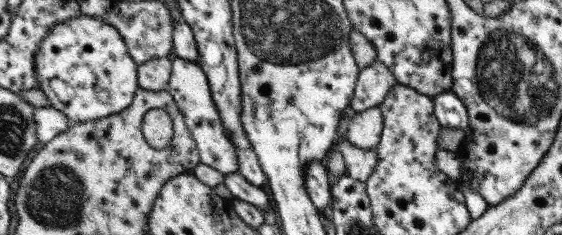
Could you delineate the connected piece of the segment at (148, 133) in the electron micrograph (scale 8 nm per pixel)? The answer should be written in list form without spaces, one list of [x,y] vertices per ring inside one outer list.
[[[165,111],[147,112],[142,130],[149,145],[156,150],[164,150],[174,140],[174,121]]]

